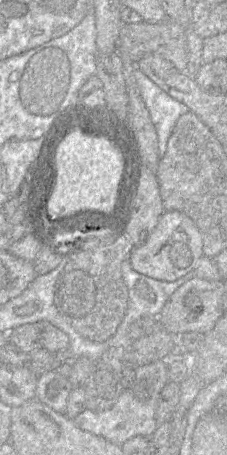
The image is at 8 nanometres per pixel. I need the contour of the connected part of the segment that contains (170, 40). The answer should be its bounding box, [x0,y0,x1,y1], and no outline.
[117,19,187,72]

